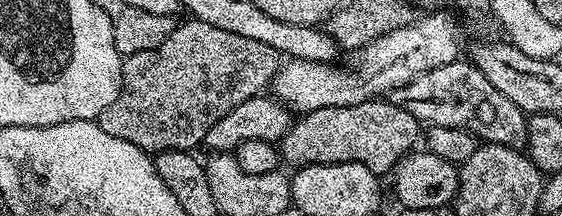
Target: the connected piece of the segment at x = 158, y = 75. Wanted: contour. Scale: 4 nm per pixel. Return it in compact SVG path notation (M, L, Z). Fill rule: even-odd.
M187 19L187 22L176 24L173 35L169 35L169 39L165 39L165 43L161 43L161 47L153 47L149 51L137 51L123 62L123 82L119 88L117 99L113 99L113 103L109 103L109 107L105 107L105 111L101 111L101 115L97 118L101 131L106 131L108 135L113 135L113 139L125 139L125 143L133 143L133 147L143 149L149 155L156 153L164 153L167 149L186 149L194 150L203 145L205 135L213 127L213 123L217 123L217 119L221 119L221 115L229 115L229 111L233 111L233 107L237 107L241 103L245 103L245 99L250 97L258 97L264 92L263 89L272 84L275 75L279 71L281 64L280 54L276 53L273 47L265 47L265 43L257 43L257 39L245 39L245 35L233 35L233 31L221 31L221 27L213 27L204 21L196 21Z

